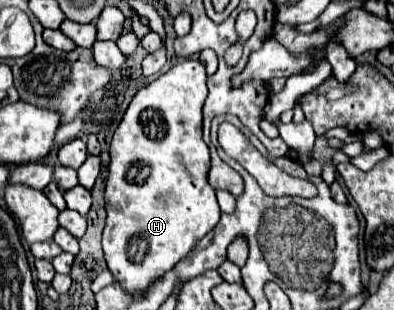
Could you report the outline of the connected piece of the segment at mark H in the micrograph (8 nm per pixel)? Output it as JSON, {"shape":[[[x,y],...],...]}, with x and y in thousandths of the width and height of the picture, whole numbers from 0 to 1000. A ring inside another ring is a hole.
{"shape":[[[467,194],[416,245],[355,284],[330,329],[279,465],[279,561],[269,581],[269,729],[259,800],[274,871],[325,948],[371,948],[391,903],[431,877],[497,781],[548,729],[558,665],[528,594],[533,484],[513,452],[513,335],[523,323],[523,239],[503,194]]]}

